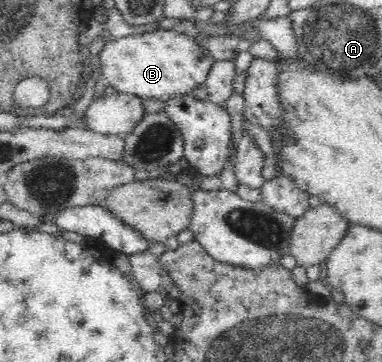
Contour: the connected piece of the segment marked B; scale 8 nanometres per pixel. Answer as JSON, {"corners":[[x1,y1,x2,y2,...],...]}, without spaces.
{"corners":[[156,29,137,35,111,38,99,54,99,69,106,85,117,92,138,96,140,99,173,101,189,97,200,86,206,86,206,78,217,61,196,38,178,29]]}

